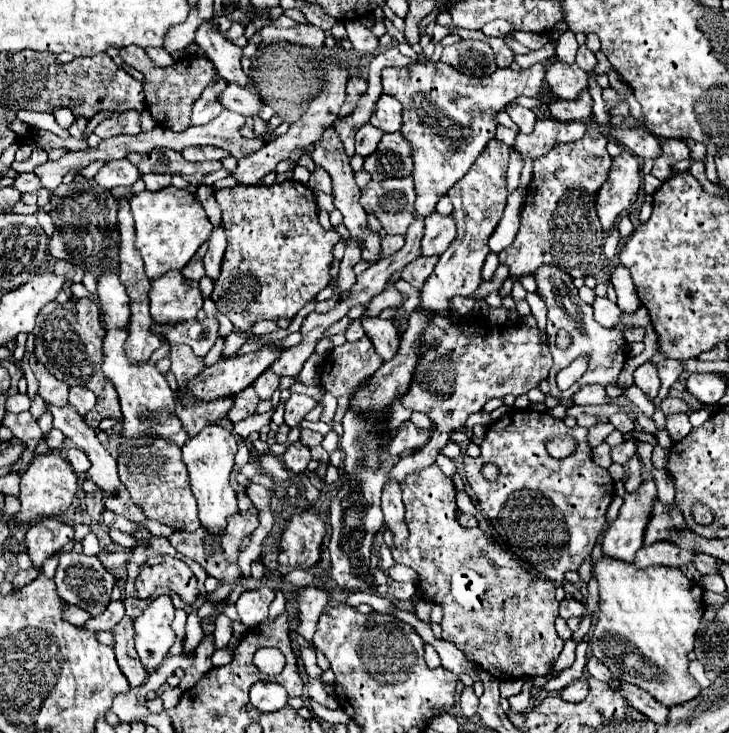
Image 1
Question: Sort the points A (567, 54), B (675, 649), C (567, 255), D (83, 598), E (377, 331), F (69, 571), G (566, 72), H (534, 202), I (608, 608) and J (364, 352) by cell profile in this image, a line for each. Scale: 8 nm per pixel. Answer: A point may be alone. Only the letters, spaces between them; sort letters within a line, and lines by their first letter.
A
B I
C H
D F
E
G
J

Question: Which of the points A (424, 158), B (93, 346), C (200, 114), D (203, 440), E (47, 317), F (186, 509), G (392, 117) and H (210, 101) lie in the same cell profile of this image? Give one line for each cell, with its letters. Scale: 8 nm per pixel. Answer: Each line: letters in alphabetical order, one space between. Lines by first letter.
A
B E
C H
D
F
G

